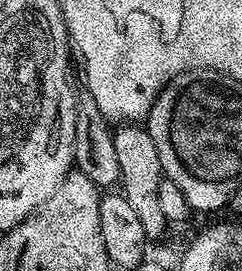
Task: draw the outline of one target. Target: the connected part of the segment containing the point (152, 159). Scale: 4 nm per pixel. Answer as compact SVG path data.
M124 123L113 132L114 151L118 151L119 188L124 198L134 207L138 220L142 223L142 231L149 242L156 241L169 228L166 215L162 215L162 206L158 200L158 187L166 180L162 159L158 159L158 147L154 147L154 139L147 128L140 123Z

